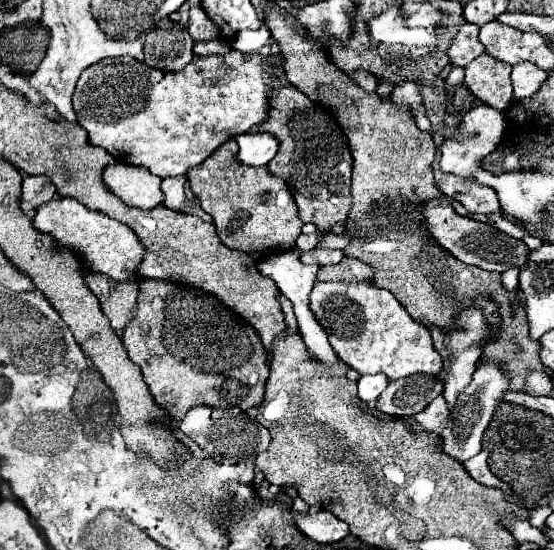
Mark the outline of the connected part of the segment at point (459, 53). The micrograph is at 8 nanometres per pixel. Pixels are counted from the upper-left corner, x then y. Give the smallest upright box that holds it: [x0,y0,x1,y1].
[447,22,485,68]

